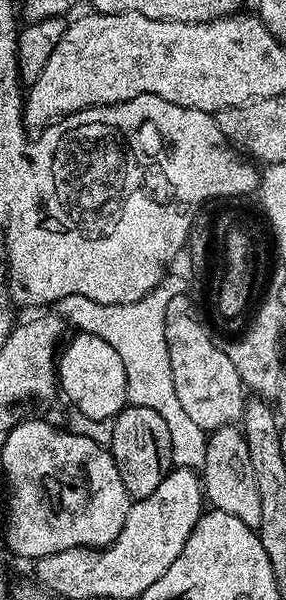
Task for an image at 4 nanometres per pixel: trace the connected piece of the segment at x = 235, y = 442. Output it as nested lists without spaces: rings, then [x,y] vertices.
[[[235,424],[223,425],[220,429],[213,429],[207,434],[206,459],[202,470],[202,484],[207,504],[218,511],[226,511],[226,515],[234,515],[242,519],[250,528],[256,529],[262,520],[260,500],[258,500],[258,486],[254,480],[254,470],[250,463],[250,447],[246,447],[243,432]]]

